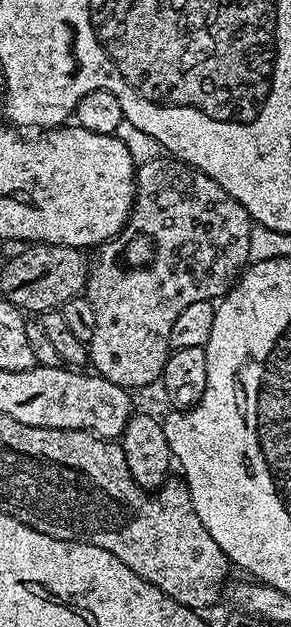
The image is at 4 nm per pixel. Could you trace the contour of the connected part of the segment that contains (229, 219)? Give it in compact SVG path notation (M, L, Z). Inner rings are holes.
M167 154L139 165L136 170L136 199L132 213L118 235L99 245L88 269L86 295L94 306L94 338L87 341L88 359L95 375L118 386L135 390L161 379L168 361L170 329L186 306L194 302L219 301L240 279L249 263L250 232L254 221L214 178Z

